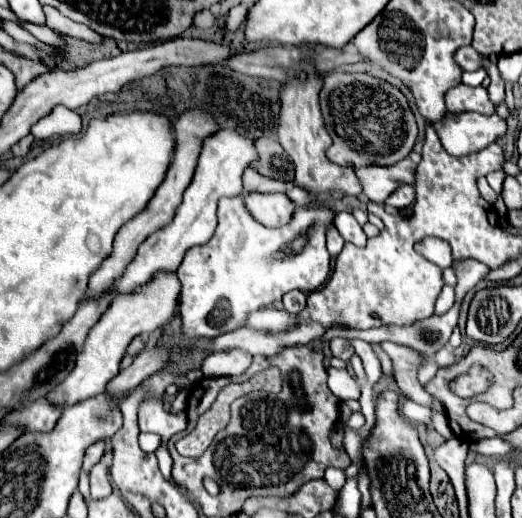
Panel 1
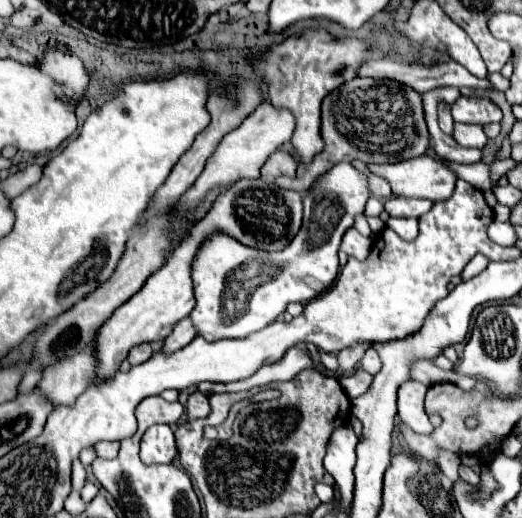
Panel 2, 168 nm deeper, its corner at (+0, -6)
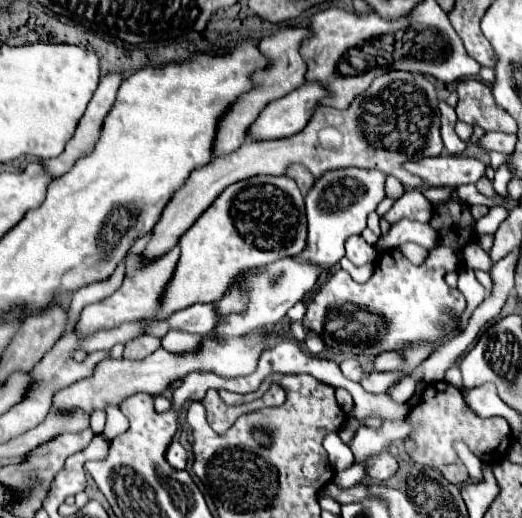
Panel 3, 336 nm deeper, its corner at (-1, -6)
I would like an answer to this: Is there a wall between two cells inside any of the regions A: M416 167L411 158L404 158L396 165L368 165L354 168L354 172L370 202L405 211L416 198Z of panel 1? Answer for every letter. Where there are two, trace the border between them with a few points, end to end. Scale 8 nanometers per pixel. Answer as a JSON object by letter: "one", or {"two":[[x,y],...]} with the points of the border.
{"A":{"two":[[414,186],[402,183],[384,203]]}}

